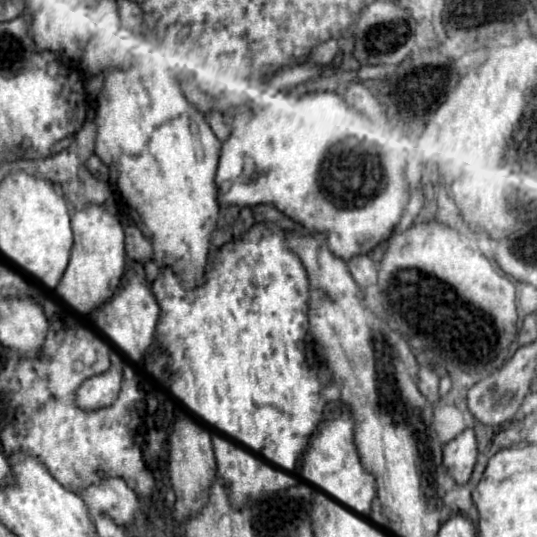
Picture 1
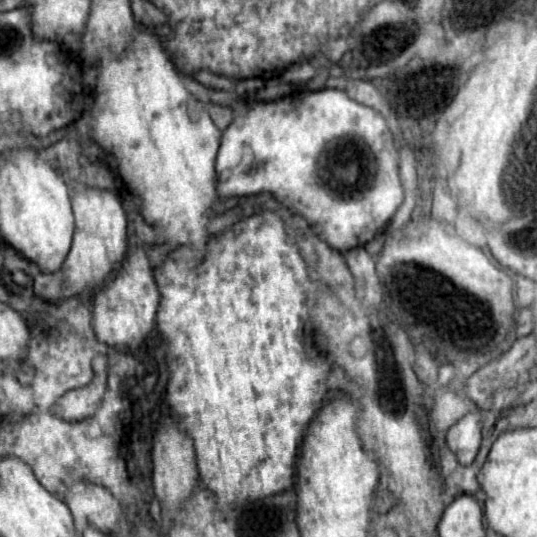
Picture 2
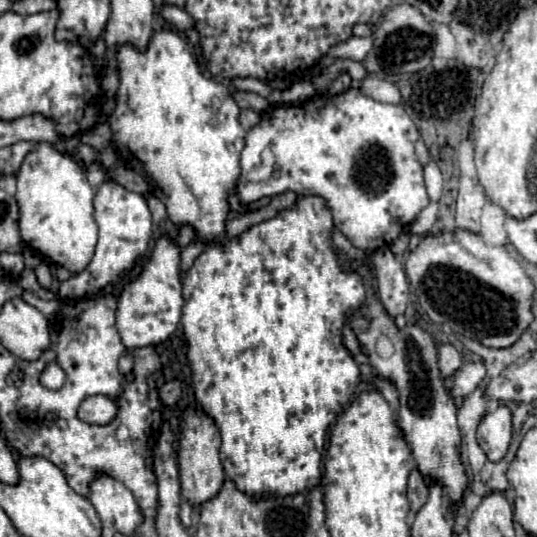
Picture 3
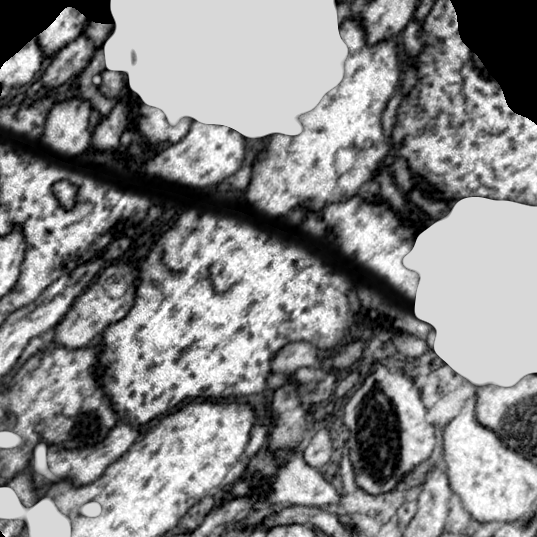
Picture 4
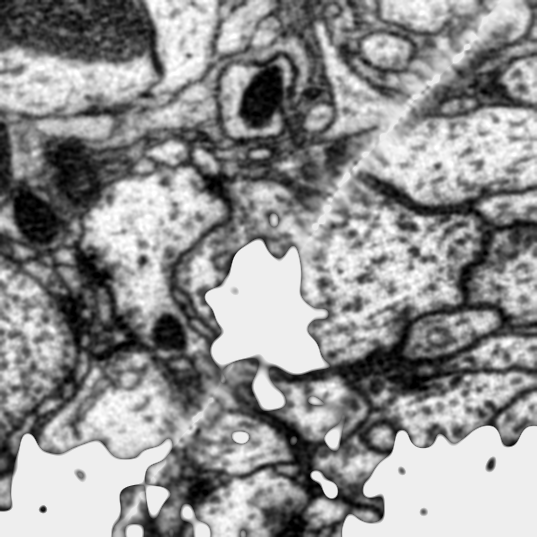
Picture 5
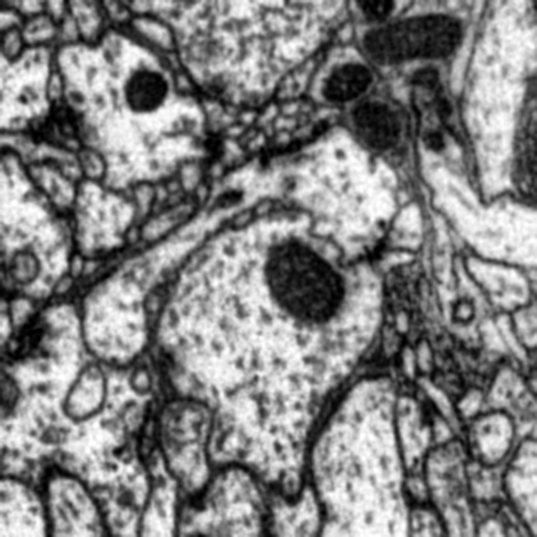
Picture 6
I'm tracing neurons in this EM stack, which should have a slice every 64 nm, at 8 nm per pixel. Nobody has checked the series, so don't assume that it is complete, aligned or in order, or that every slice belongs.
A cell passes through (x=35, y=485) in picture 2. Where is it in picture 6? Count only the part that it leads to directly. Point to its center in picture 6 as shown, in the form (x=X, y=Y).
(x=13, y=521)

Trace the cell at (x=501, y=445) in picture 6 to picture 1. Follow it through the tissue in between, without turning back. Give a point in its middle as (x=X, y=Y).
(x=460, y=457)

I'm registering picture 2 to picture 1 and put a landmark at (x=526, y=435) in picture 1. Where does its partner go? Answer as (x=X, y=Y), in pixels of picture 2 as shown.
(x=528, y=421)

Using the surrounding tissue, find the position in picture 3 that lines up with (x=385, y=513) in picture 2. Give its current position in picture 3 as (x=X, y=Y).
(x=414, y=513)

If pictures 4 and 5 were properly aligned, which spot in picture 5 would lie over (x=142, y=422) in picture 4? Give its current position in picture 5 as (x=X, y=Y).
(x=472, y=211)

